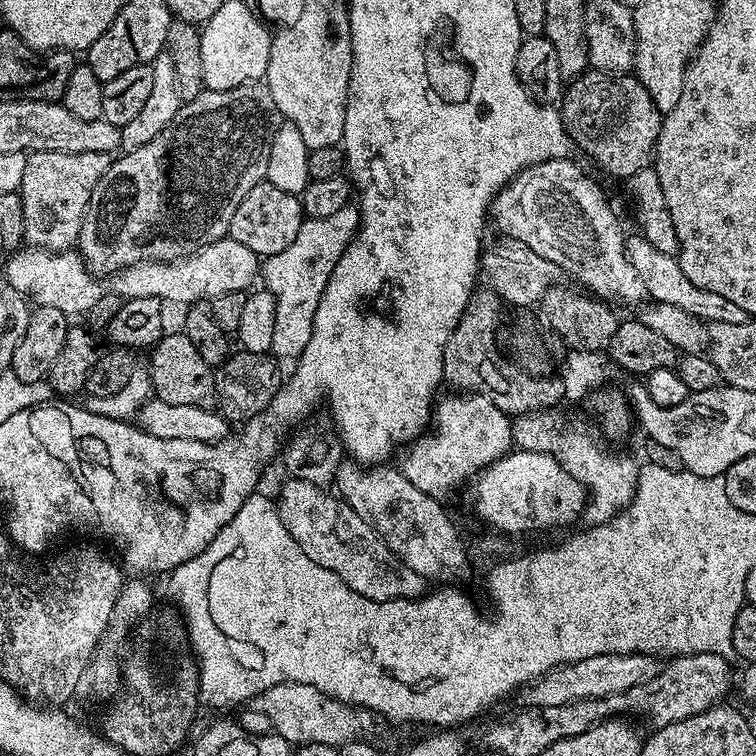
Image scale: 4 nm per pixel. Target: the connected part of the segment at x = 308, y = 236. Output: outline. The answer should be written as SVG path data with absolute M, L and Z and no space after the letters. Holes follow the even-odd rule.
M354 204L343 207L327 218L306 218L299 227L298 237L282 253L283 259L271 261L272 269L268 272L266 286L276 299L275 332L270 350L277 359L286 358L289 362L299 359L313 332L314 314L328 275L333 272L338 258L359 231L359 226L359 207ZM284 259L287 260L286 264Z

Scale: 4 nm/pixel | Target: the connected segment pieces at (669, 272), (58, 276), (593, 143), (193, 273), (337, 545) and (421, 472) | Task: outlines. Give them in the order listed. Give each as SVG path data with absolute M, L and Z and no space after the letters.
M633 235L626 244L628 261L634 266L634 270L642 278L645 293L655 303L665 304L666 306L678 306L678 310L686 310L686 314L698 317L705 323L718 322L744 322L750 317L740 306L735 306L734 302L727 301L726 298L719 297L718 294L708 290L702 290L700 286L694 286L686 274L682 274L682 266L676 256L662 254L662 250L654 250L650 242L646 242L643 236Z
M24 246L11 253L3 264L3 279L14 286L14 290L21 292L33 305L55 306L69 318L83 317L106 291L105 285L100 285L103 283L92 275L76 250L48 252L39 246Z
M589 70L565 87L558 111L575 151L585 152L606 175L627 178L653 163L662 114L635 75Z
M227 238L210 242L193 256L171 262L135 264L115 273L110 280L111 291L125 301L156 296L162 302L173 300L176 304L188 306L193 301L211 298L227 292L244 292L251 289L256 280L256 271L261 261L246 246Z
M288 478L288 481L280 488L280 504L278 500L278 511L280 514L280 521L286 526L286 530L294 538L294 542L298 542L298 546L302 546L302 550L306 554L306 558L310 558L314 562L318 562L318 566L322 566L326 570L330 570L334 574L338 574L338 578L342 578L342 582L346 586L350 586L350 590L354 590L358 594L362 594L367 600L415 600L426 592L426 581L424 577L418 575L414 570L410 570L410 566L406 566L401 562L398 557L389 550L386 545L384 545L384 540L380 535L374 531L370 525L368 525L365 520L358 518L358 514L354 514L354 510L349 504L344 503L340 499L339 495L331 494L332 496L327 496L329 493L327 491L321 490L320 488L314 486L310 482L305 480L297 480L295 478Z
M448 395L452 396L445 400L443 397L435 405L434 427L427 434L411 441L406 448L408 453L398 463L398 471L411 484L437 498L444 498L447 492L454 491L463 480L471 481L489 464L507 455L514 444L513 417L494 406L489 396Z

